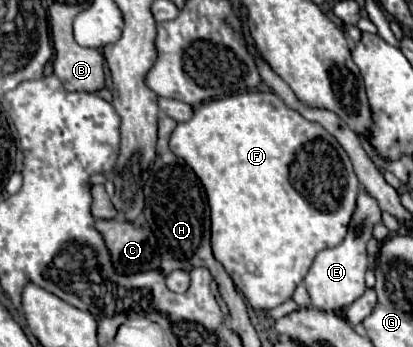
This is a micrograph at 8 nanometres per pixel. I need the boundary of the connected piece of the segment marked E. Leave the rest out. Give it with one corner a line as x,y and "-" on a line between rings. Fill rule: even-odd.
361,189
359,197
357,197
357,209
355,209
353,219
351,219
351,223
349,223
349,233
347,233
347,237
343,239
341,245
337,245
337,247
333,247
333,249
323,249
321,253
317,253
317,257
315,257
315,261
313,261
313,265
311,265
311,269
309,269
307,275
305,275
305,281
303,281
303,283
305,283
305,287
307,287
307,293
309,293
309,297
311,297
311,305
313,305
313,307
325,309
325,311
339,311
339,309
349,307
355,299
359,299
359,297
365,293
365,271
367,271
367,251
365,251
365,245
367,245
367,241
369,241
371,235
373,235
373,225
379,223
379,221
381,221
381,209
379,209
377,201
375,201
373,197
369,197
369,195
365,195
363,189

